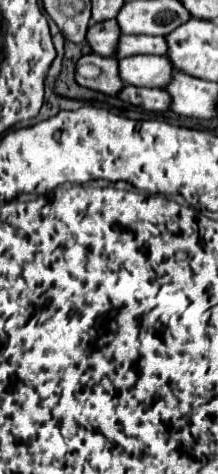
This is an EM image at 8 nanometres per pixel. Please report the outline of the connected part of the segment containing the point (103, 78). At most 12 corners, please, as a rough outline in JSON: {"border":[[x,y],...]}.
{"border":[[86,54],[78,64],[100,68],[98,78],[82,78],[80,86],[116,96],[122,90],[118,60]]}

